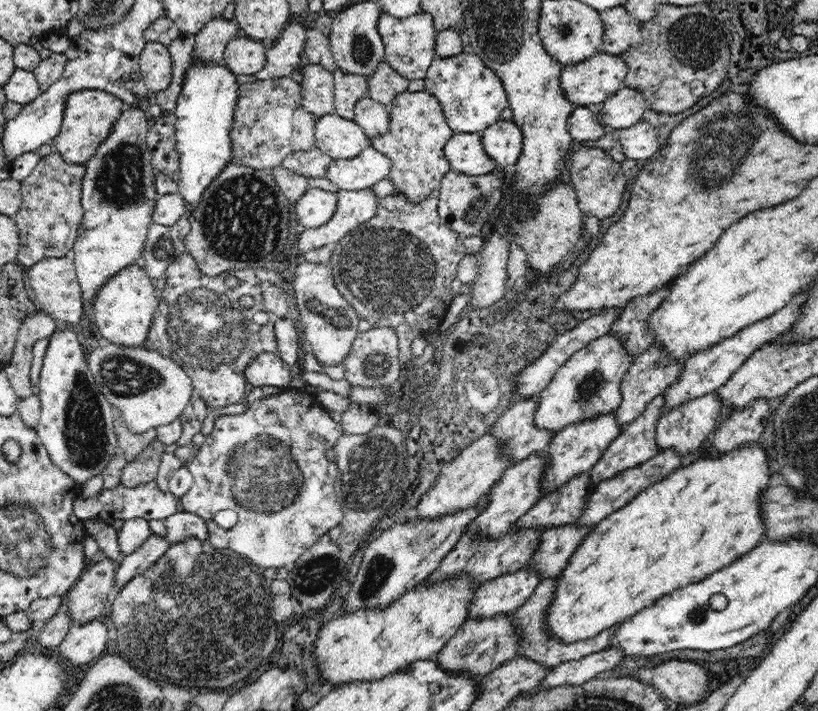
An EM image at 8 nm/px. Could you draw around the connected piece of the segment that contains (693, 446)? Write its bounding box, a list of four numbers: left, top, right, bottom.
[655,392,721,458]

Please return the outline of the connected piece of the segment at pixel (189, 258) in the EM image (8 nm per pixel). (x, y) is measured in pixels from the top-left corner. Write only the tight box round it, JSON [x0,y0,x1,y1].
[144,252,278,446]

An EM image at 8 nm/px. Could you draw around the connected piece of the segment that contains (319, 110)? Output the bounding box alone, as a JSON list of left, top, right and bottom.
[302,63,335,118]

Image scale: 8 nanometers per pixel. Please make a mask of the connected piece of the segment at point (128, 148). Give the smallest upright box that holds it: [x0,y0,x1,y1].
[73,106,159,312]

